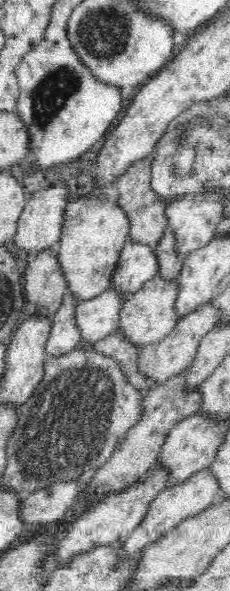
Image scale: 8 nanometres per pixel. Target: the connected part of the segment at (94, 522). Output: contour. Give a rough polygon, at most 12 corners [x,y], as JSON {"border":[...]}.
{"border":[[154,465],[81,514],[45,571],[129,536],[169,486]]}

